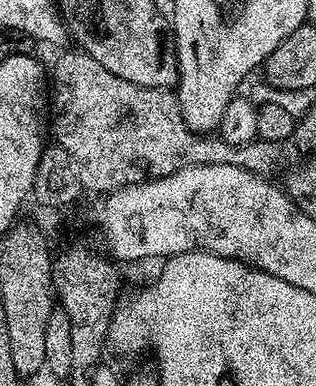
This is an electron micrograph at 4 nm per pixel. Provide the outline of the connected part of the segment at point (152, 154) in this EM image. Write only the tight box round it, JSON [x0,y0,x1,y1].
[50,51,280,195]

